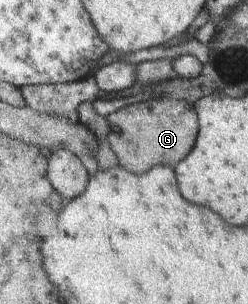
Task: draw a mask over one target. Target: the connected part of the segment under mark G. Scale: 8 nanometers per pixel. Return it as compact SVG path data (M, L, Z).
M145 97L107 116L110 123L108 143L118 158L119 165L137 175L146 174L155 166L175 168L196 146L200 133L200 120L196 107L177 98Z

